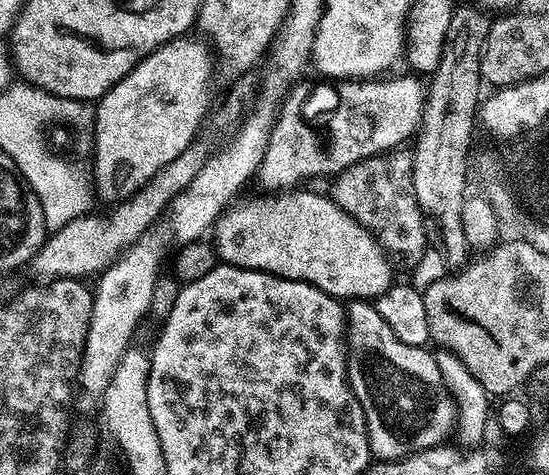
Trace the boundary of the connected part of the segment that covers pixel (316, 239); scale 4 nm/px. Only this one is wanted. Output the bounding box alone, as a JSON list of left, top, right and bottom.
[213,190,393,302]

